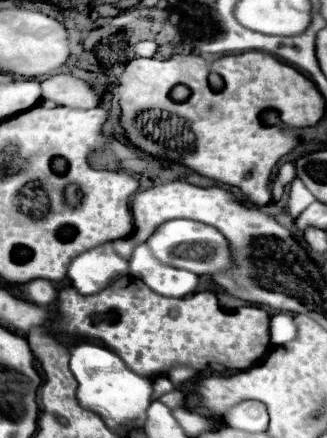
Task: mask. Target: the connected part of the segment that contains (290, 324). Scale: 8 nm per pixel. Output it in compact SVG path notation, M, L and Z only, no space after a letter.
M279 313L270 318L270 341L271 344L282 346L284 342L290 342L296 338L296 322L294 314Z

